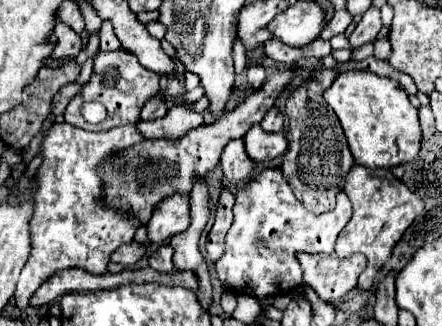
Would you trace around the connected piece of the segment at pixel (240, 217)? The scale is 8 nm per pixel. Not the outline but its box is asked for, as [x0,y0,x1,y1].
[215,168,351,298]

